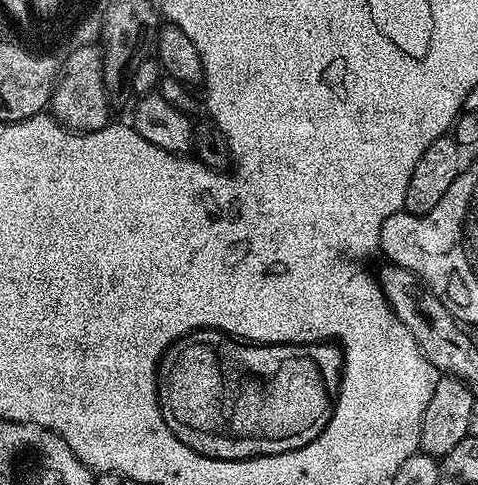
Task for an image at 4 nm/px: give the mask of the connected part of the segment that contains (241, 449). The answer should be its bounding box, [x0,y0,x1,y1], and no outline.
[153,325,345,462]

